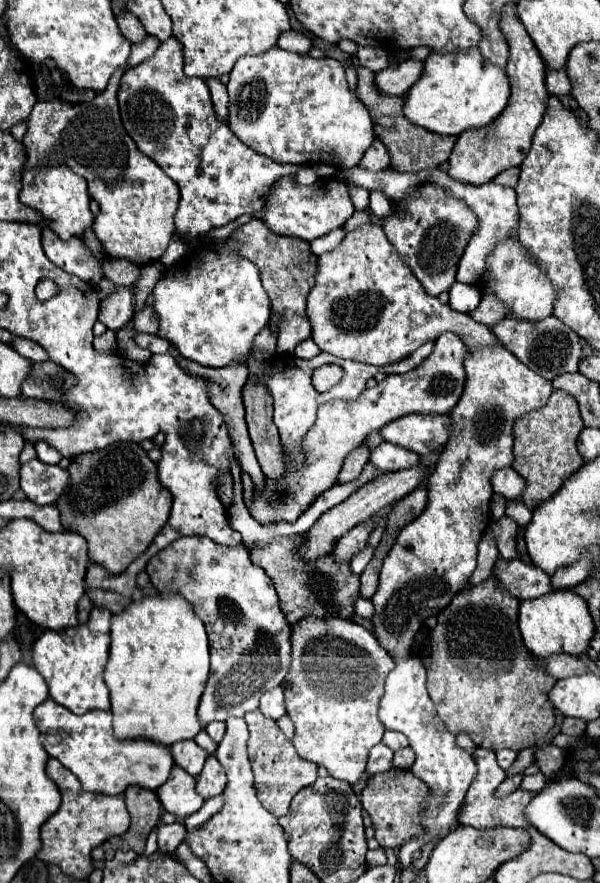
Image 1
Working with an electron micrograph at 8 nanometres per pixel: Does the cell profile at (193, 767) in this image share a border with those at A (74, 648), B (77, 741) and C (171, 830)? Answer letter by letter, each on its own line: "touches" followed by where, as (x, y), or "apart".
A: apart
B: touches (171, 756)
C: apart

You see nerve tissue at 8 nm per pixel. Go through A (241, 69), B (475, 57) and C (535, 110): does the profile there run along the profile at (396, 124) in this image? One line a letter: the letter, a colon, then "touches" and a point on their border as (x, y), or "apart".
A: touches (368, 113)
B: touches (421, 125)
C: touches (452, 149)

